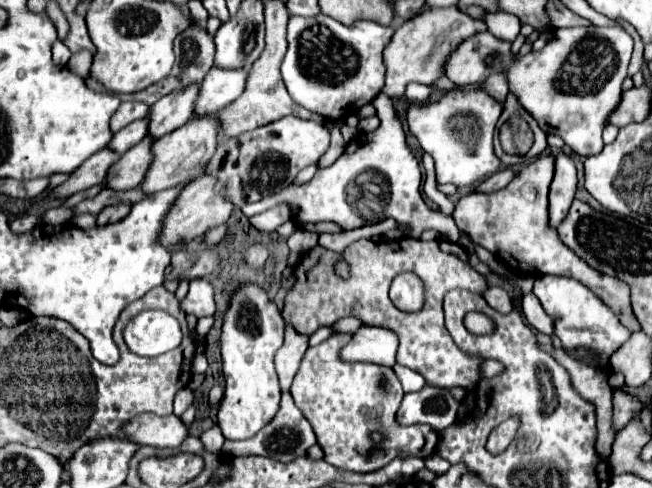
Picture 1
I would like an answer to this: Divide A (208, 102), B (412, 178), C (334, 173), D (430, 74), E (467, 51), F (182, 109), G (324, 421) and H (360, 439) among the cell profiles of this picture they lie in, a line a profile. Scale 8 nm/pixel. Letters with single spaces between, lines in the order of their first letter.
A
B C
D
E
F
G H

